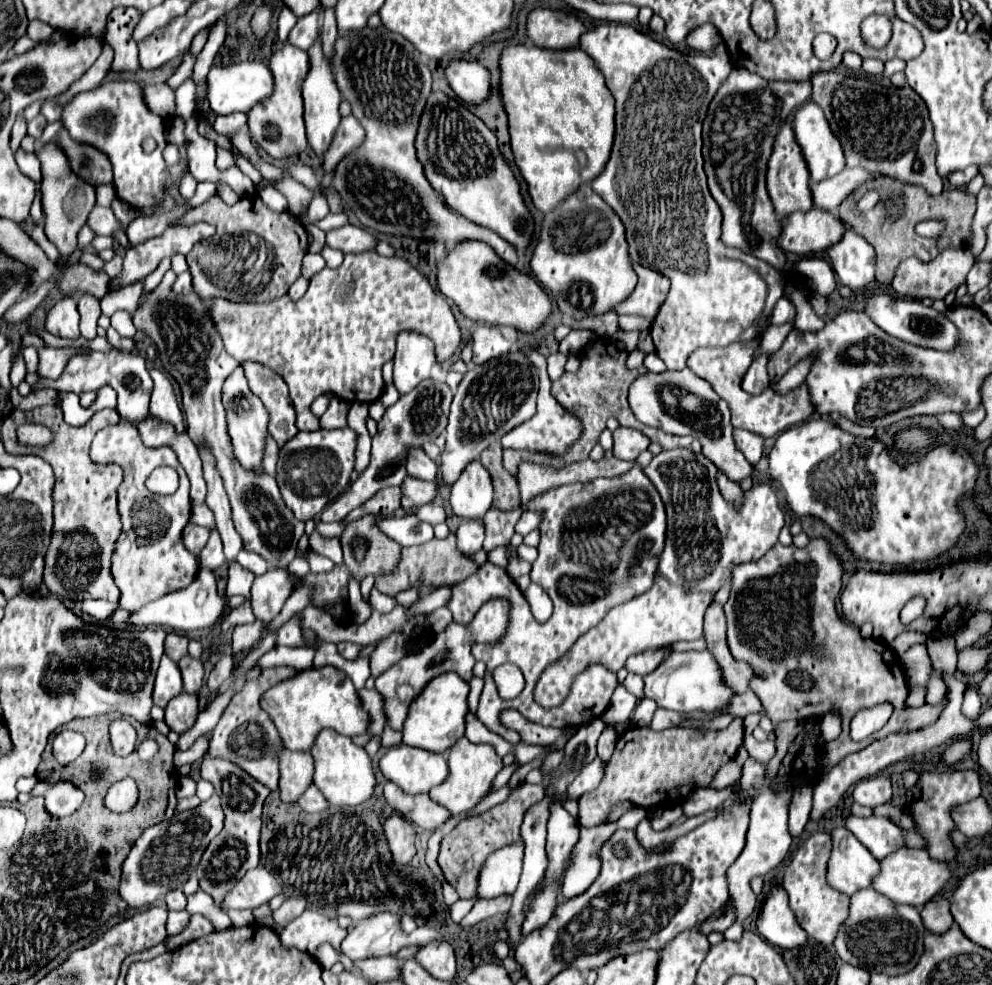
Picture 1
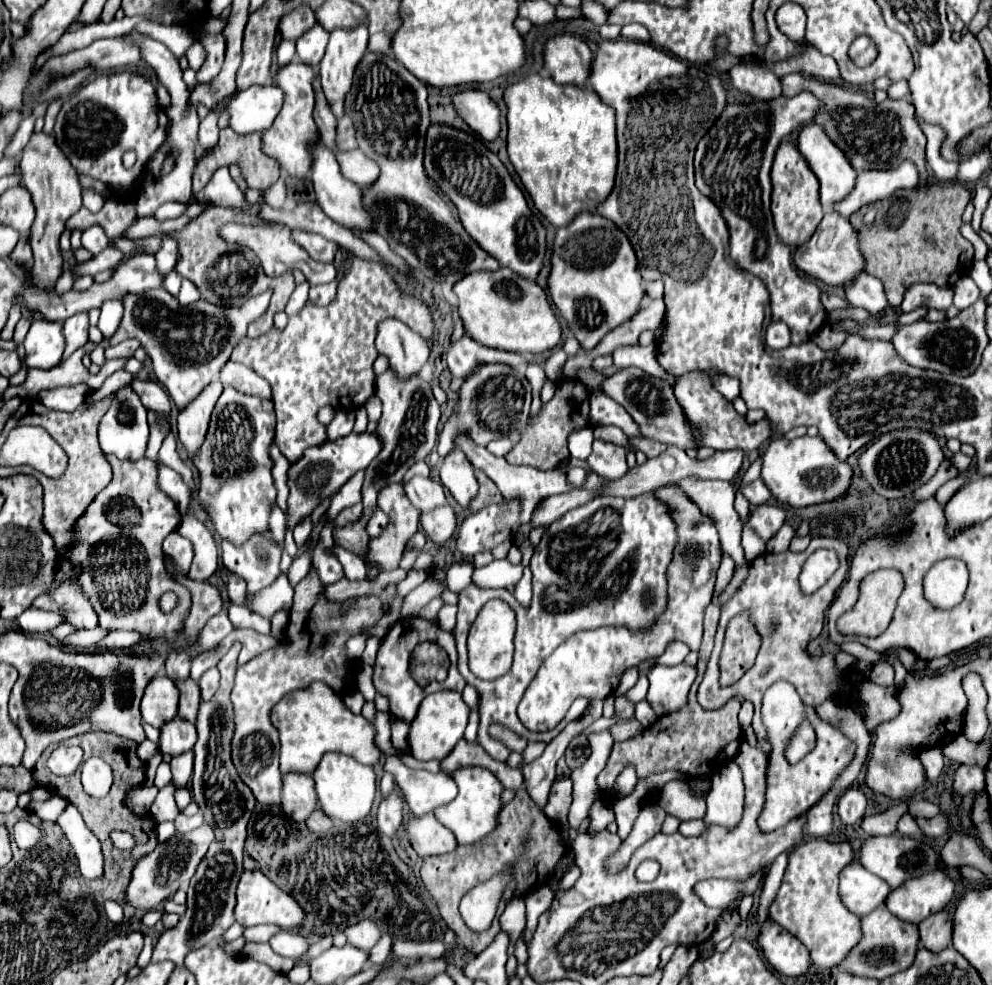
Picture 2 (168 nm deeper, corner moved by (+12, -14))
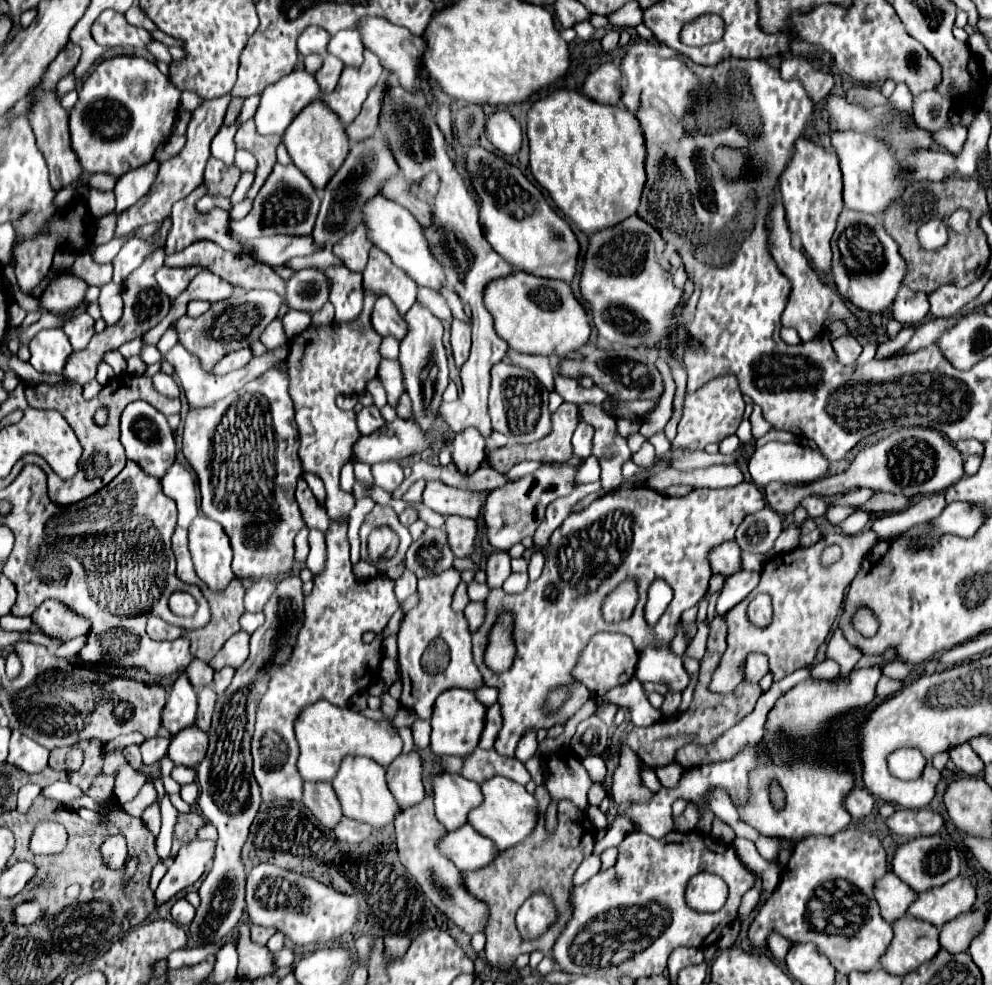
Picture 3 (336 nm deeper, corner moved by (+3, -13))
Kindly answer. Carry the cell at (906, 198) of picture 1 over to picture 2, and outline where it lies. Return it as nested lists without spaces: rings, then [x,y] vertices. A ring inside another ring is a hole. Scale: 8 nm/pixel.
[[[957,181],[927,183],[925,187],[917,187],[917,189],[899,189],[889,201],[895,201],[901,205],[901,215],[897,213],[895,217],[891,209],[887,213],[887,225],[881,227],[877,235],[873,234],[877,230],[873,228],[874,225],[863,223],[863,216],[868,207],[862,207],[857,213],[851,214],[851,223],[855,223],[855,227],[861,229],[859,246],[867,261],[865,271],[883,281],[887,291],[887,301],[893,309],[901,305],[905,291],[915,283],[937,281],[937,285],[941,287],[947,287],[947,285],[951,287],[961,277],[967,277],[971,273],[973,245],[967,239],[963,239],[963,245],[961,245],[961,231],[959,231],[961,215],[969,205],[971,197],[973,193]],[[915,245],[919,249],[919,255],[925,255],[925,257],[915,257]],[[961,255],[963,255],[963,263],[961,263]]]

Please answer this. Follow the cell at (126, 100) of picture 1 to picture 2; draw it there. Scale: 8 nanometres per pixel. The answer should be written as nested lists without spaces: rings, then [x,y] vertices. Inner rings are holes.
[[[131,71],[103,75],[69,95],[57,115],[55,137],[77,173],[99,179],[109,187],[131,187],[149,157],[167,139],[169,119],[163,111],[157,101],[157,87],[145,75]],[[125,151],[137,153],[137,165],[133,169],[123,167]]]

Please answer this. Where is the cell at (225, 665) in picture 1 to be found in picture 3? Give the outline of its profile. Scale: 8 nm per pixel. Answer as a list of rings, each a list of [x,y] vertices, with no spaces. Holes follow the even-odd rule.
[[[224,667],[214,674],[214,690],[217,695],[223,695],[226,688],[230,686],[232,674],[235,674],[235,670],[232,667]]]

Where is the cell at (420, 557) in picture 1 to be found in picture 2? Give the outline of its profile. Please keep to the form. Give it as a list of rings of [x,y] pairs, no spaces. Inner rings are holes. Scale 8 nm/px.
[[[401,483],[385,485],[377,495],[377,505],[389,517],[387,529],[371,539],[367,563],[379,563],[385,571],[399,567],[401,551],[417,531],[419,525],[419,511],[411,507]]]

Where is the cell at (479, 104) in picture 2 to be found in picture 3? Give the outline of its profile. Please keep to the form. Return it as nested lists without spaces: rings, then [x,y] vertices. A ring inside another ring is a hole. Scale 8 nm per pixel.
[[[508,110],[492,112],[486,118],[486,138],[504,154],[514,154],[522,144],[522,128]]]

